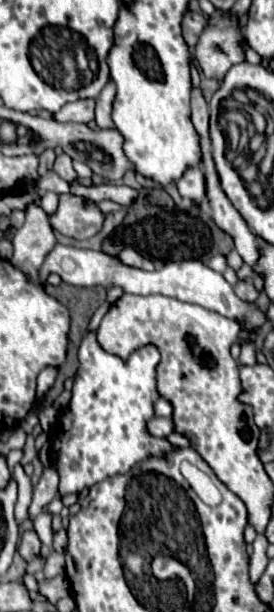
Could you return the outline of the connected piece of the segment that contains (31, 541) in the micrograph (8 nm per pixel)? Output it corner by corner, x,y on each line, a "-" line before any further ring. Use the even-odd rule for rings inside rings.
25,532
25,534
21,536
21,544
19,544
19,554
21,554
21,558
23,558
25,562
31,562
33,556
39,552
39,546
41,546
41,542
39,542
37,534
35,534
35,532

